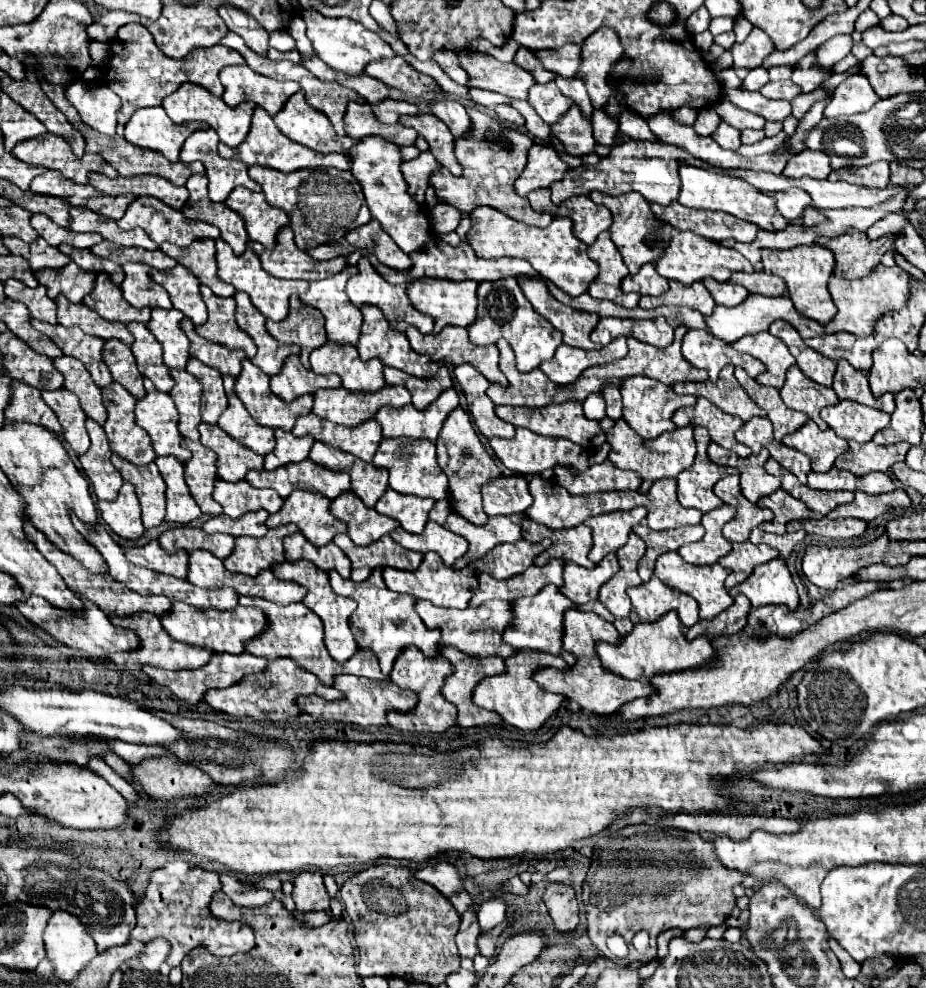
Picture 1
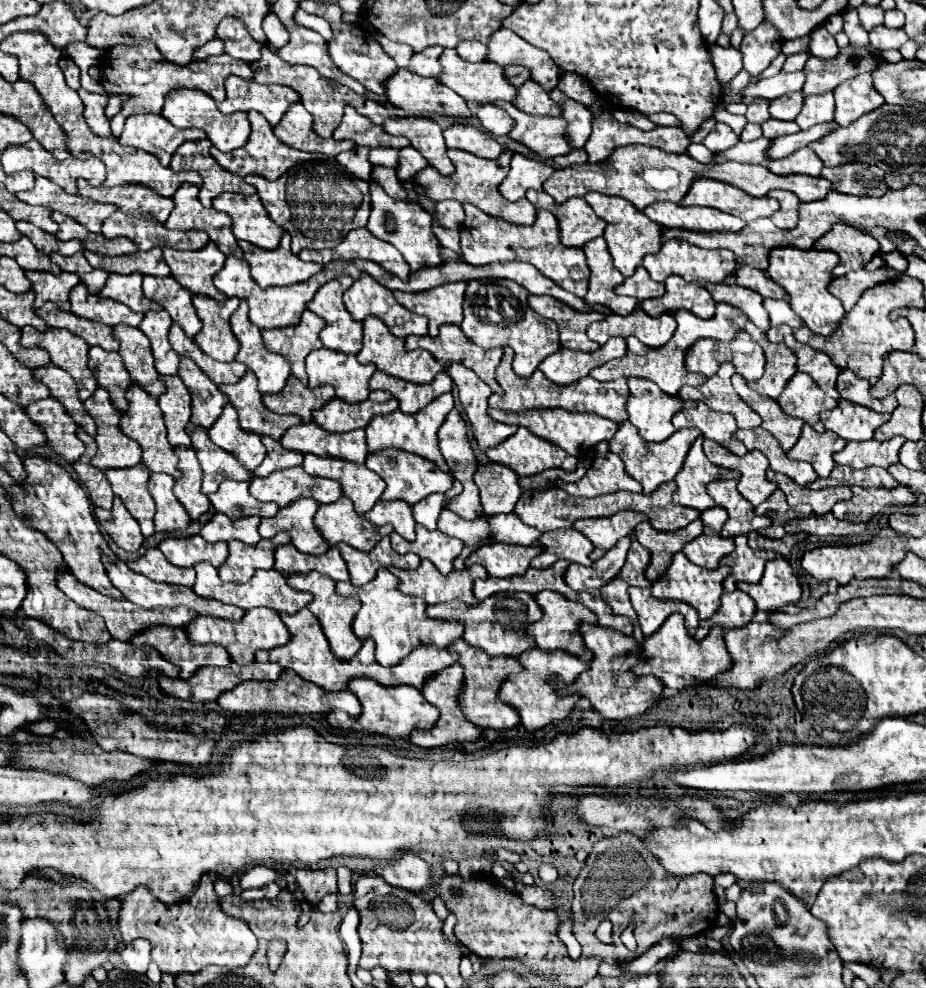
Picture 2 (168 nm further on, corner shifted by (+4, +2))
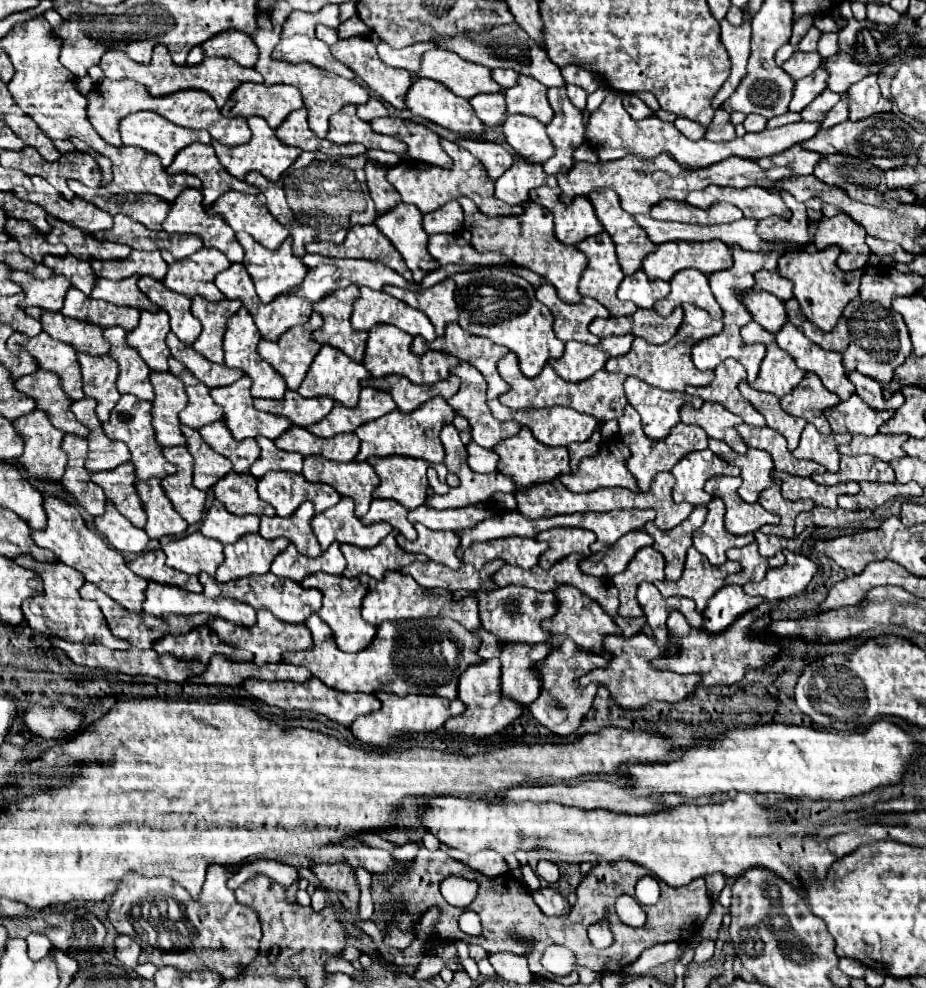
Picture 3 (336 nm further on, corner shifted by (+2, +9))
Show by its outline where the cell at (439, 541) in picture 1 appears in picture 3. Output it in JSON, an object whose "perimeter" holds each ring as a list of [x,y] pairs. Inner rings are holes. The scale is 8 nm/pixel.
{"perimeter":[[[416,524],[414,526],[416,532],[418,532],[418,538],[416,540],[406,540],[402,538],[400,534],[396,536],[396,542],[402,550],[406,552],[420,552],[420,554],[426,554],[432,562],[438,562],[438,564],[444,564],[444,566],[450,566],[450,568],[460,568],[460,560],[456,558],[456,548],[460,546],[460,538],[458,534],[450,532],[450,530],[430,530],[422,524]]]}

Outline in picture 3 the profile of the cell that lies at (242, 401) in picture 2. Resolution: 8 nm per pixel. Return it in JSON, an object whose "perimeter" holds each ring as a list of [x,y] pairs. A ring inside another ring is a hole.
{"perimeter":[[[240,378],[238,382],[222,388],[210,390],[216,404],[224,408],[224,420],[236,440],[266,436],[276,440],[284,430],[292,426],[288,418],[278,418],[276,414],[266,414],[254,408],[254,398],[250,394],[250,378]]]}

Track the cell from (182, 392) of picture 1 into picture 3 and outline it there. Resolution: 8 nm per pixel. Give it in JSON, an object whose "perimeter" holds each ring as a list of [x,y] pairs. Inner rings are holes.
{"perimeter":[[[152,372],[150,382],[154,384],[156,394],[152,402],[152,424],[158,444],[184,444],[186,438],[182,438],[178,418],[178,414],[186,408],[186,390],[182,390],[182,382],[178,382],[178,378],[174,378],[170,372]]]}

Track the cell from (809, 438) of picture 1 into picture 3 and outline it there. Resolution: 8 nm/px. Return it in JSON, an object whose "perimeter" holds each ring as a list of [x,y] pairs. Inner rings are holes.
{"perimeter":[[[808,424],[802,432],[798,448],[792,452],[796,458],[808,458],[822,464],[828,472],[838,472],[840,468],[840,454],[836,446],[840,444],[840,436],[830,432],[822,434],[816,430],[814,424]]]}

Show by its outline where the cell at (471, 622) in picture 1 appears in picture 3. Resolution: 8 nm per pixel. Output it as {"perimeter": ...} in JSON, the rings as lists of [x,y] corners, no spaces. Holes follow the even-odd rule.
{"perimeter":[[[506,586],[506,588],[496,588],[490,592],[480,592],[476,598],[478,598],[482,628],[494,634],[496,638],[500,638],[502,642],[538,644],[538,642],[550,640],[550,632],[542,630],[540,622],[554,616],[556,612],[554,592],[536,592],[522,586]]]}

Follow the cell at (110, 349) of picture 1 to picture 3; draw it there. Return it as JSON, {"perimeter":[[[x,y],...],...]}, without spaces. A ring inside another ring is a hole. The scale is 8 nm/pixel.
{"perimeter":[[[78,354],[78,362],[82,368],[84,394],[96,398],[96,414],[100,422],[106,422],[120,398],[120,392],[116,390],[118,364],[110,358],[110,354],[98,358],[94,358],[92,354]]]}

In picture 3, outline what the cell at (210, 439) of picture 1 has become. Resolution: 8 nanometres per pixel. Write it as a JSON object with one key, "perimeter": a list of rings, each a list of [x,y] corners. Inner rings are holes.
{"perimeter":[[[182,426],[182,434],[186,436],[186,444],[194,456],[194,486],[198,490],[210,490],[220,478],[224,478],[232,466],[226,456],[214,454],[206,442],[202,442],[202,436],[198,430],[190,430],[190,426]]]}

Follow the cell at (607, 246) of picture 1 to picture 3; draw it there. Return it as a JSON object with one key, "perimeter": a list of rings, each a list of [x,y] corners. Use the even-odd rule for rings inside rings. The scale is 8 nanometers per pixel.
{"perimeter":[[[602,232],[594,238],[586,238],[586,242],[580,242],[576,248],[588,258],[588,266],[580,280],[580,294],[598,300],[610,310],[612,316],[634,314],[636,306],[632,302],[622,302],[616,298],[616,290],[624,280],[624,274],[616,260],[614,242],[608,234]]]}

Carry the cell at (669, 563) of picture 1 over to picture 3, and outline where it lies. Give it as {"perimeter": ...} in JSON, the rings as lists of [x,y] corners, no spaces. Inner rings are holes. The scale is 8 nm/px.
{"perimeter":[[[694,546],[686,554],[684,572],[678,582],[654,582],[664,598],[668,596],[684,596],[696,602],[696,610],[704,612],[706,602],[724,586],[724,578],[732,572],[740,572],[738,562],[724,562],[722,566],[714,566],[702,556]]]}

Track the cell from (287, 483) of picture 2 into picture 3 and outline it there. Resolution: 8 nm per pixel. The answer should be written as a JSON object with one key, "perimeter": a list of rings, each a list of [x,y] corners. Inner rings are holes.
{"perimeter":[[[270,472],[270,474],[262,476],[258,480],[258,494],[264,502],[274,506],[278,516],[290,516],[306,500],[314,502],[316,514],[338,504],[338,500],[340,500],[340,494],[332,486],[326,486],[322,482],[306,482],[306,478],[302,478],[302,474],[286,474],[286,472]]]}

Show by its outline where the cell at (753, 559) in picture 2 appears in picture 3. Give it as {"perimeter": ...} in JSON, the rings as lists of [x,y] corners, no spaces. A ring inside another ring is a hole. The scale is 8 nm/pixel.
{"perimeter":[[[756,542],[746,544],[744,548],[732,548],[732,550],[728,550],[726,556],[728,556],[728,560],[740,562],[740,566],[742,566],[742,570],[738,574],[730,574],[726,578],[726,584],[740,584],[740,586],[744,586],[746,582],[760,582],[766,576],[768,568],[776,568],[786,562],[782,552],[774,554],[774,558],[762,558],[758,554]]]}

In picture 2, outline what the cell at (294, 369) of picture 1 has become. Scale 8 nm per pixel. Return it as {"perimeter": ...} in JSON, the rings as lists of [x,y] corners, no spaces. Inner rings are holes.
{"perimeter":[[[290,377],[280,397],[262,397],[262,403],[272,413],[298,415],[302,423],[310,423],[312,413],[322,409],[332,399],[334,399],[332,387],[322,385],[320,389],[306,389],[306,385],[296,381],[296,377]]]}

